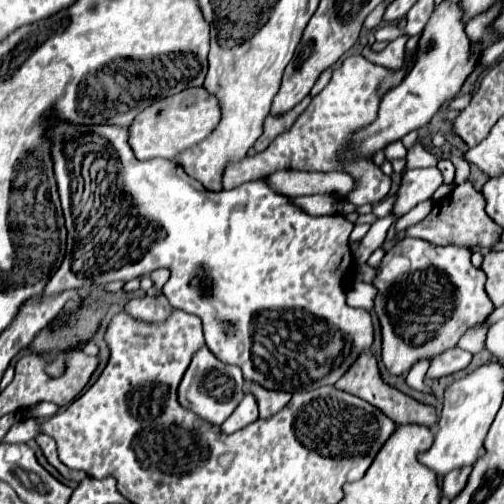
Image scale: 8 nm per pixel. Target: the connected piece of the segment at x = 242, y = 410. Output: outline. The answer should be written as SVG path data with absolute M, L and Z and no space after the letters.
M246 393L244 399L240 401L240 405L236 407L236 411L222 423L222 431L234 433L234 431L250 425L256 419L258 419L258 403L252 393Z

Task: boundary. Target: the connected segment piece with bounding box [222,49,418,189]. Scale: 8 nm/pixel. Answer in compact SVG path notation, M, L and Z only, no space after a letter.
M414 49L414 53L406 57L402 67L396 71L370 63L362 55L346 57L342 65L334 71L332 81L312 99L308 109L296 119L296 123L288 131L280 133L262 153L246 155L244 159L226 165L222 177L224 189L232 189L256 179L266 179L280 169L324 171L324 173L340 171L342 167L338 163L338 155L344 149L344 143L348 141L352 131L366 127L376 119L382 97L386 95L388 89L394 89L398 83L402 83L402 79L408 73L408 63L414 65L416 55L418 49Z

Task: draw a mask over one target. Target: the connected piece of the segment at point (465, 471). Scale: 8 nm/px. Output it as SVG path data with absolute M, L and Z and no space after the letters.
M462 467L462 469L454 469L444 477L444 485L442 485L442 493L444 497L448 497L450 501L456 499L456 495L460 495L460 491L466 487L468 475L470 475L472 467Z

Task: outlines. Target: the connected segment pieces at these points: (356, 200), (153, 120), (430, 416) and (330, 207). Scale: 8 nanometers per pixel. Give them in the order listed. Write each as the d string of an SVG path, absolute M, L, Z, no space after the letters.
M366 161L364 165L352 165L346 169L346 173L350 173L358 181L358 187L348 195L348 201L352 201L354 205L374 205L382 201L390 191L390 177L370 161Z
M188 87L178 95L160 99L146 107L130 125L130 145L138 159L174 159L184 149L204 141L220 123L220 103L206 87Z
M362 353L360 359L356 359L356 363L348 369L348 373L336 383L338 389L342 391L348 391L364 401L368 401L370 405L378 407L384 415L388 415L394 423L420 423L420 425L426 425L426 427L434 427L438 417L436 417L436 409L432 405L424 405L408 395L404 395L402 391L390 387L388 383L382 381L380 377L380 369L378 369L378 363L376 363L376 357L372 353Z
M306 195L306 197L296 197L294 201L310 215L332 215L336 213L338 207L338 199L332 195Z

